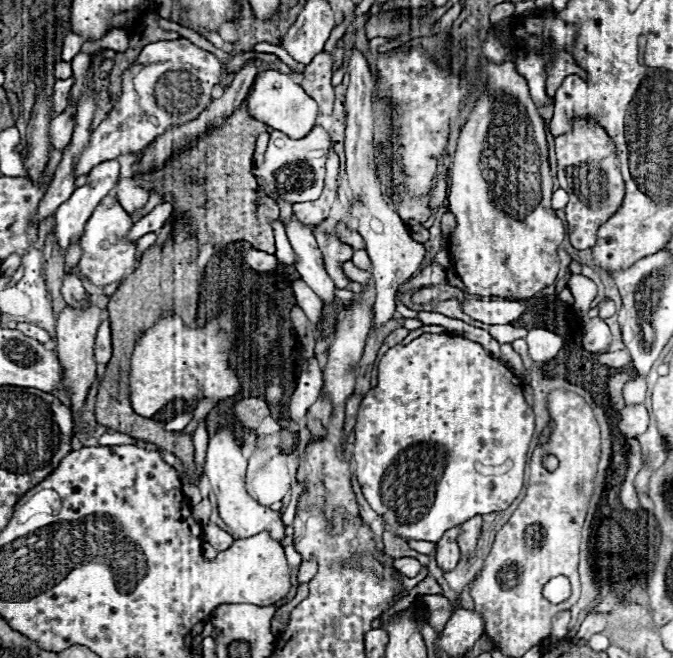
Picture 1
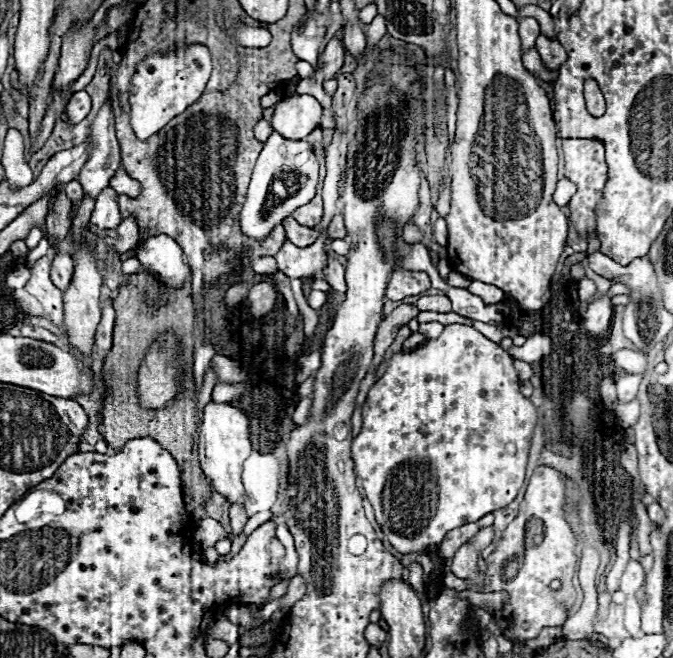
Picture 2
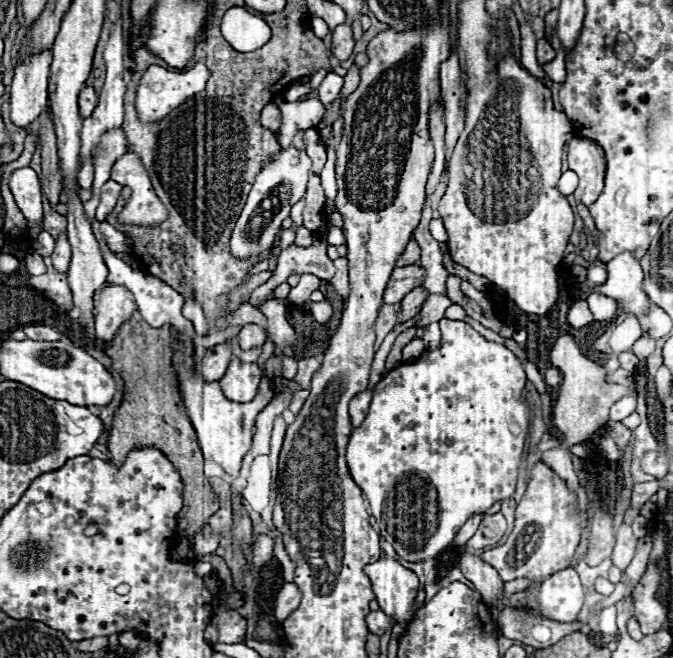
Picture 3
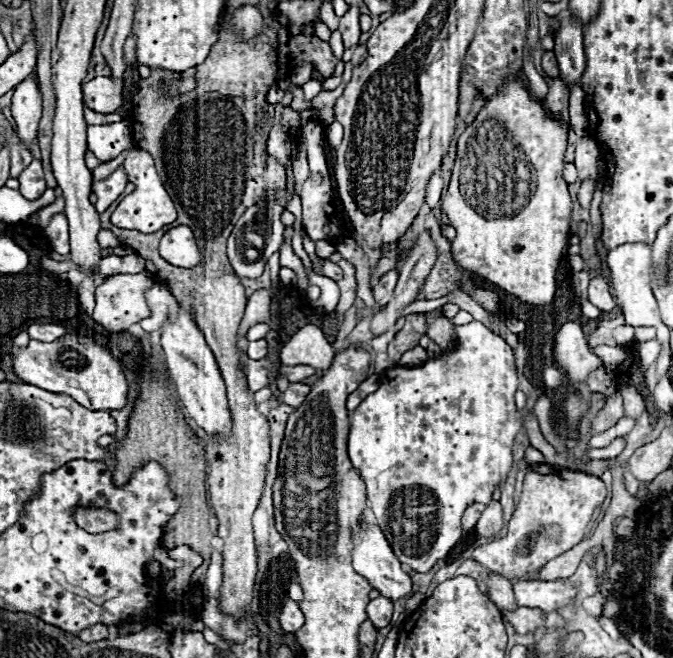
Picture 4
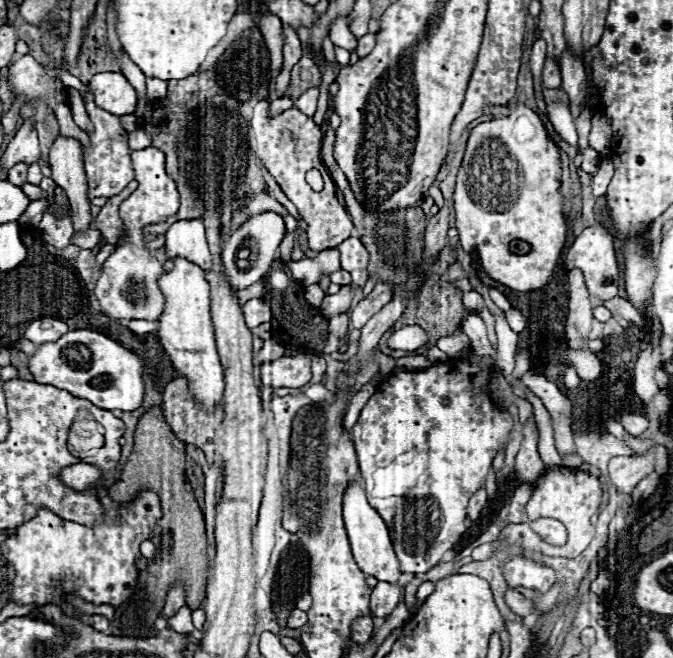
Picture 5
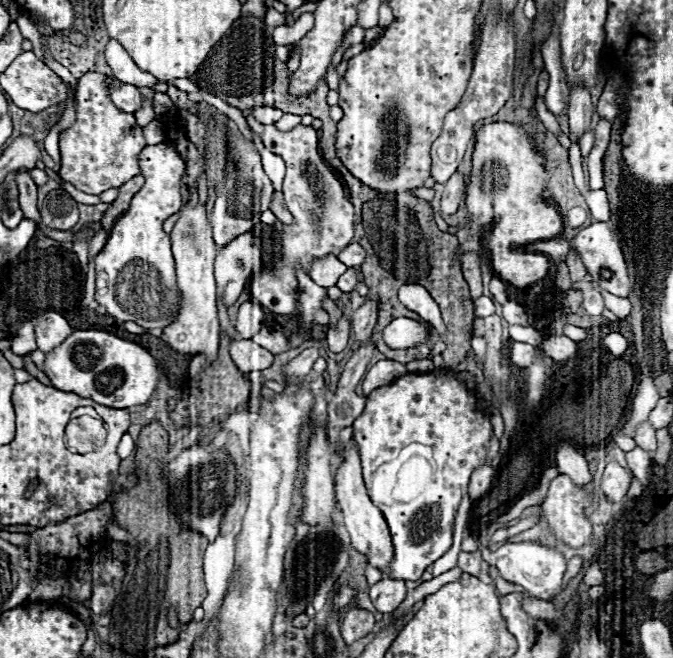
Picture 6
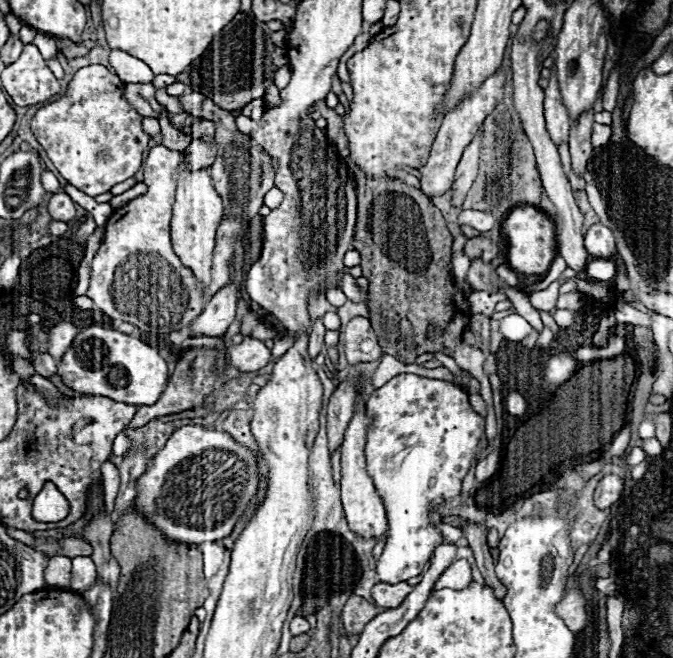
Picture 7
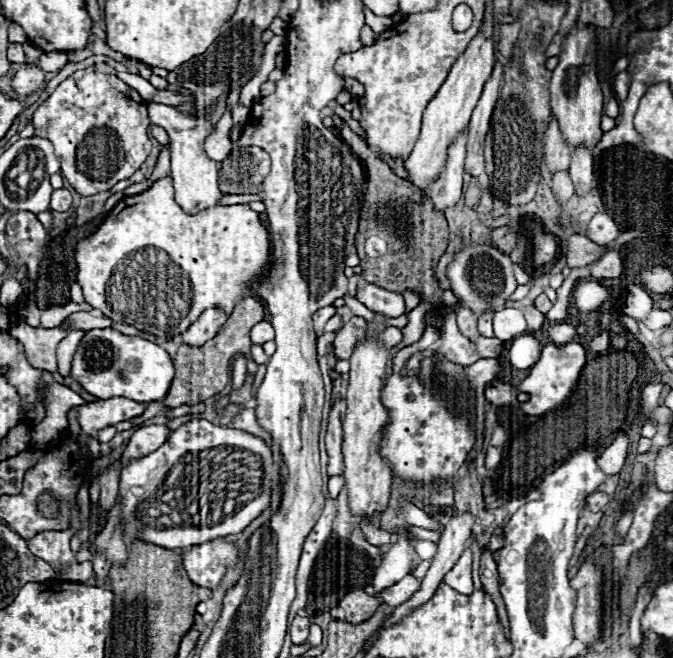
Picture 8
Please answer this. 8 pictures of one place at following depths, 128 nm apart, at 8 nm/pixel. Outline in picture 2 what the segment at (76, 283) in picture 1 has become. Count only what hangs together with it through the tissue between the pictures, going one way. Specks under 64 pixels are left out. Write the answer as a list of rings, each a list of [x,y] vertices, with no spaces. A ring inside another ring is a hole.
[[[56,254],[50,270],[50,278],[56,284],[56,288],[64,292],[70,286],[72,276],[74,276],[74,260],[70,258],[70,254]]]

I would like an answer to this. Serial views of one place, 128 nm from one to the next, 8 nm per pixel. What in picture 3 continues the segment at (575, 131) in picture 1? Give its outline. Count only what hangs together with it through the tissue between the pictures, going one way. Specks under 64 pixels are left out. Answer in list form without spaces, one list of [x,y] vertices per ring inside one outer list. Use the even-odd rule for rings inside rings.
[[[574,136],[568,142],[568,168],[574,170],[580,178],[574,198],[584,206],[594,204],[604,188],[606,174],[604,150],[594,140]]]

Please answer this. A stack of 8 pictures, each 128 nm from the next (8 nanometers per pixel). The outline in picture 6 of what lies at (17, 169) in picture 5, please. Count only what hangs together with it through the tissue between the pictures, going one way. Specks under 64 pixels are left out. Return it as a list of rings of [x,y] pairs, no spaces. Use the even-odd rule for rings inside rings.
[[[18,170],[18,172],[14,174],[14,180],[16,180],[19,189],[19,204],[21,210],[24,210],[24,218],[34,220],[34,222],[40,224],[36,184],[26,170]]]

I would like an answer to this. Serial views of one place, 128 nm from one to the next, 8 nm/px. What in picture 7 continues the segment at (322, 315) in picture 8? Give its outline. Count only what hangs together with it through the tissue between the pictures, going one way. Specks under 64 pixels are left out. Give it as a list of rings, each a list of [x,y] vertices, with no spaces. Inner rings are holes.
[[[318,318],[316,324],[314,324],[314,330],[310,334],[310,342],[308,342],[308,356],[310,356],[310,360],[314,360],[320,354],[320,350],[324,346],[324,334],[326,334],[326,328],[322,324],[322,318]]]

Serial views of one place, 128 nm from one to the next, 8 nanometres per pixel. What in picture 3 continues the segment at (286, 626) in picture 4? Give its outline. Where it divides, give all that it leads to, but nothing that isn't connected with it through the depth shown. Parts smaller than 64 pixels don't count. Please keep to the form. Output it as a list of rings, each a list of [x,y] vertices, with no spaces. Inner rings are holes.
[[[294,582],[284,584],[280,588],[276,600],[274,600],[274,616],[280,622],[284,622],[292,614],[292,610],[296,610],[296,606],[300,604],[300,600],[302,600],[302,594],[300,594],[298,586]]]

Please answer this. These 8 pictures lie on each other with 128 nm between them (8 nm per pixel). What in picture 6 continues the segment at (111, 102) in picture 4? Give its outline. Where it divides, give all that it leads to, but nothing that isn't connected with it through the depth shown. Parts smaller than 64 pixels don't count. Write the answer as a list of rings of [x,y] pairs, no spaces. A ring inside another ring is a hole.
[[[106,76],[106,86],[110,90],[110,98],[114,106],[122,112],[136,112],[142,106],[142,96],[136,86],[124,84],[114,76]]]

